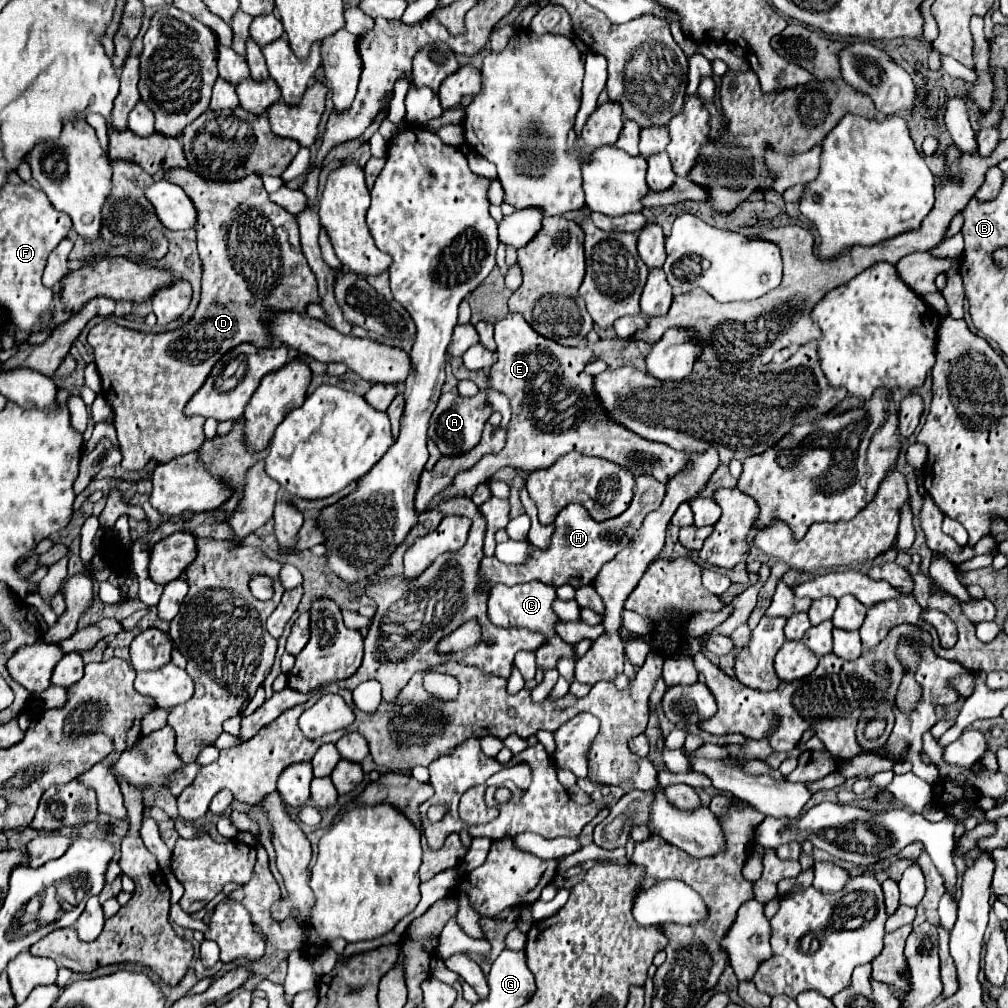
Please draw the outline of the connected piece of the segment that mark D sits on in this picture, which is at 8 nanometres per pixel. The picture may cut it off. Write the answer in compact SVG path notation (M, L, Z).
M174 169L172 173L166 173L164 179L182 187L198 213L198 255L204 267L198 309L186 325L166 333L140 333L124 329L114 321L102 321L88 333L88 343L94 349L94 363L102 379L102 395L114 411L114 427L118 431L118 443L124 455L122 467L128 471L140 471L152 459L156 463L168 463L174 457L198 451L206 439L202 423L188 423L184 407L196 389L204 385L216 361L220 361L224 353L240 343L252 343L254 347L262 349L272 347L272 335L266 325L268 315L284 311L304 313L310 303L322 303L316 277L308 269L300 249L296 217L268 201L268 193L260 177L248 175L240 181L208 181L190 169Z

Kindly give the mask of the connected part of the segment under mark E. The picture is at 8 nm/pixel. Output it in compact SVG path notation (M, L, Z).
M508 313L504 319L496 323L496 353L498 361L490 369L490 385L500 389L510 399L512 419L508 423L508 443L504 451L498 455L482 457L472 469L458 473L450 487L440 491L426 511L438 507L446 497L472 497L476 485L486 483L498 469L502 467L520 467L522 471L546 469L558 457L576 451L582 455L604 457L608 461L616 461L624 465L634 475L652 473L658 481L666 481L676 473L676 469L684 469L684 453L676 451L668 445L644 441L636 437L636 433L628 433L620 425L612 425L612 421L604 421L604 413L600 413L600 405L592 397L592 377L584 373L584 361L592 357L590 347L562 347L554 341L540 337L518 313Z

